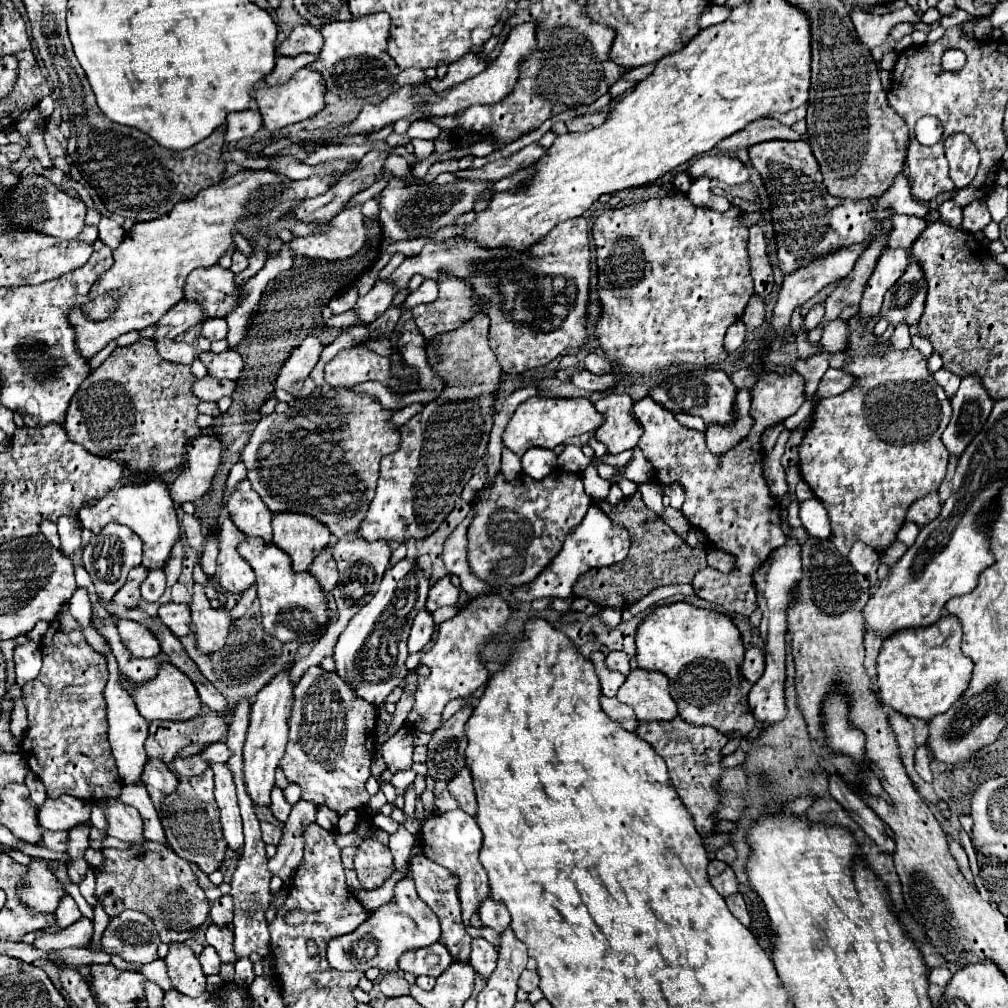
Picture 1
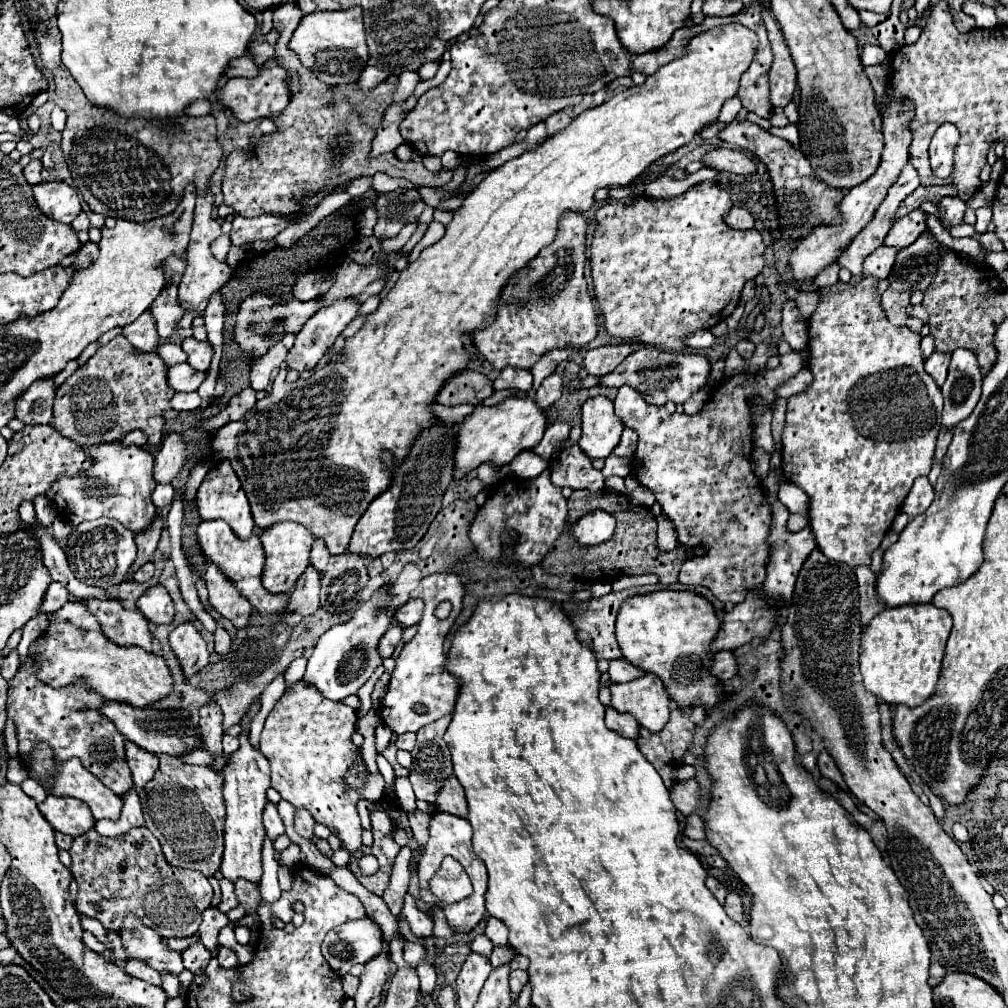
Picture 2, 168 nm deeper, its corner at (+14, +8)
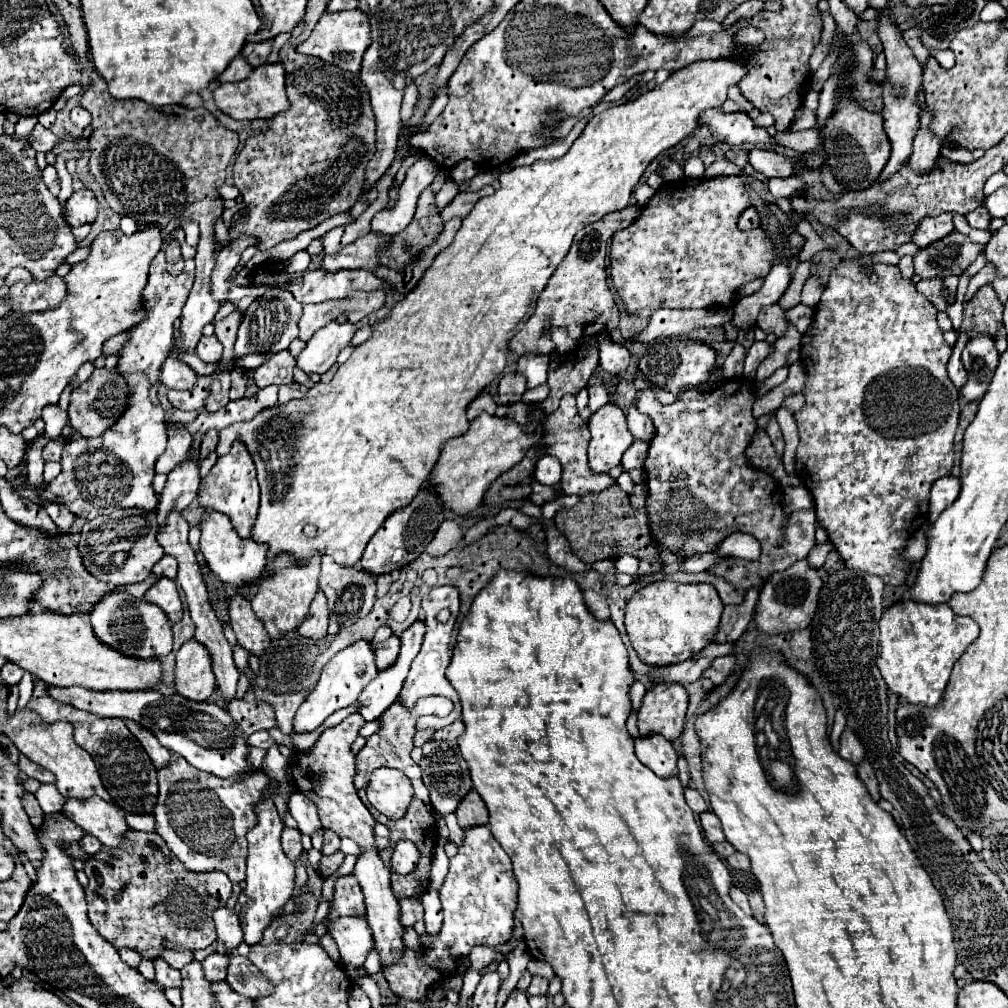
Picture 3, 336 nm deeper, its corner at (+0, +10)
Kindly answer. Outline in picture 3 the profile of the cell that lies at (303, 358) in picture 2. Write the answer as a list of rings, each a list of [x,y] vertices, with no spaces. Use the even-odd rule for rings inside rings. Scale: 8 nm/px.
[[[331,322],[323,326],[319,332],[311,336],[305,350],[297,356],[297,366],[307,374],[323,374],[327,372],[335,360],[337,354],[351,342],[353,334],[357,330],[357,324],[353,322]]]

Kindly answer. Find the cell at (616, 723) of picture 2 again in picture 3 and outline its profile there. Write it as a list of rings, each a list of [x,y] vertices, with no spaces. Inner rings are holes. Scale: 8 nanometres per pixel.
[[[639,736],[635,738],[635,754],[647,764],[657,776],[673,776],[677,774],[677,754],[669,740],[663,736]]]

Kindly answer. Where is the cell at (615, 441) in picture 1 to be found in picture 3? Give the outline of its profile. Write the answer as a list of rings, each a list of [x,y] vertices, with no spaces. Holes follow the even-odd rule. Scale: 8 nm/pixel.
[[[609,402],[591,416],[589,430],[589,466],[593,472],[609,472],[621,462],[623,452],[633,444],[625,412]]]

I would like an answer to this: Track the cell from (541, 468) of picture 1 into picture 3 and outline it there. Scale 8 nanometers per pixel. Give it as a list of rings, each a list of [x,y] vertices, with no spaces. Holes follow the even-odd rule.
[[[541,456],[535,466],[535,478],[541,484],[555,486],[561,480],[561,464],[553,456]]]

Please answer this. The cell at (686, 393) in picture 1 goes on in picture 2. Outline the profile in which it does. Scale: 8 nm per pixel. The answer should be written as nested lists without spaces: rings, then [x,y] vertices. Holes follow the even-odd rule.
[[[639,348],[629,358],[617,366],[615,372],[601,378],[601,386],[631,386],[635,388],[645,402],[663,406],[665,402],[673,400],[675,404],[683,404],[693,392],[707,384],[709,378],[709,360],[703,354],[681,354],[681,352],[667,352],[655,348]]]

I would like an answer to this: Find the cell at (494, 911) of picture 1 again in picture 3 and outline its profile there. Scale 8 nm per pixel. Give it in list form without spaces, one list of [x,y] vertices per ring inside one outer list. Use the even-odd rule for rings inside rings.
[[[519,942],[519,944],[507,954],[509,976],[507,976],[507,980],[501,980],[501,988],[503,988],[505,992],[511,992],[511,988],[517,986],[517,980],[519,980],[521,974],[525,972],[529,960],[531,960],[531,954],[527,952],[527,948],[525,948],[523,942]]]

